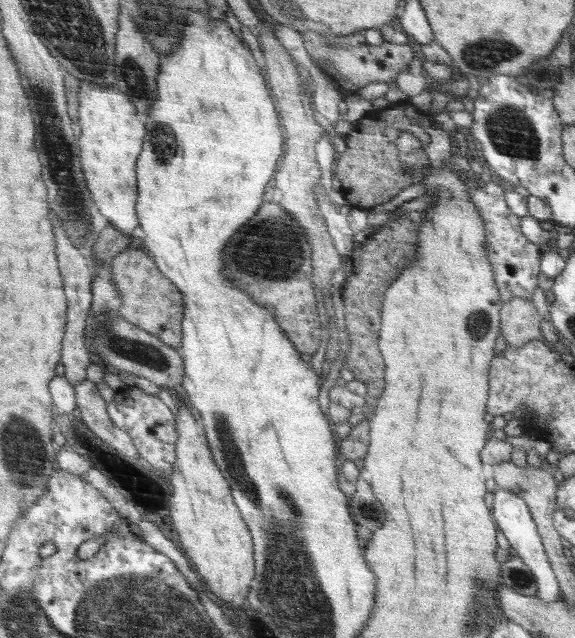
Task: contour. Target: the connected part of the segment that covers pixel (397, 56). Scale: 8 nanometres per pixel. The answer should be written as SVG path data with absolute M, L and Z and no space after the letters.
M305 31L301 32L303 42L308 52L308 55L313 60L314 64L322 64L328 62L333 65L334 69L346 80L352 83L356 90L366 87L368 84L376 82L392 82L402 81L404 71L413 58L418 55L415 43L408 44L392 44L390 42L383 42L381 45L373 46L370 44L350 45L347 44L343 48L335 48L328 46L329 38L324 34Z

